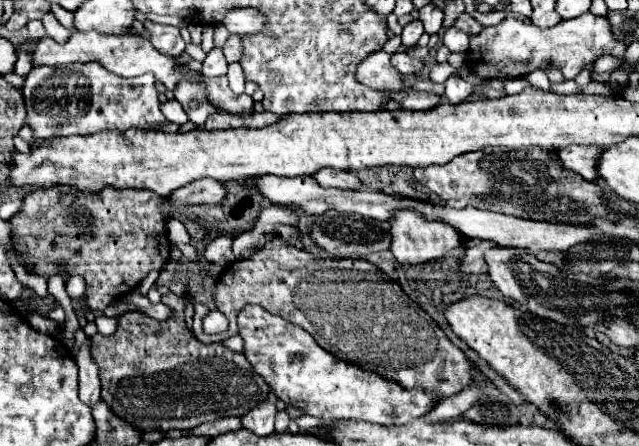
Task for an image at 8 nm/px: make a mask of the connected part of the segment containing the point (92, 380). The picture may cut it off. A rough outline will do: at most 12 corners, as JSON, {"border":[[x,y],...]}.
{"border":[[88,340],[76,354],[80,370],[80,400],[96,406],[100,400],[98,366]]}

